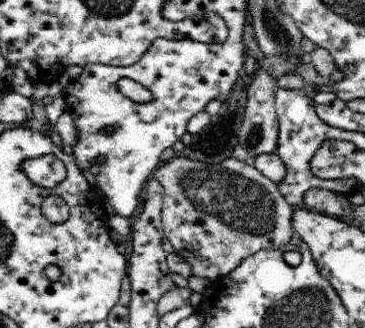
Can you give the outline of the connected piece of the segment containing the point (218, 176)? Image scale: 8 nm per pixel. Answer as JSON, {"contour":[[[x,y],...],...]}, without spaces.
{"contour":[[[177,154],[152,172],[151,177],[163,186],[162,226],[167,241],[189,263],[193,276],[220,278],[227,276],[243,259],[261,250],[279,249],[293,237],[293,207],[281,195],[278,184],[263,175],[254,165],[233,156],[219,163],[203,163]]]}

